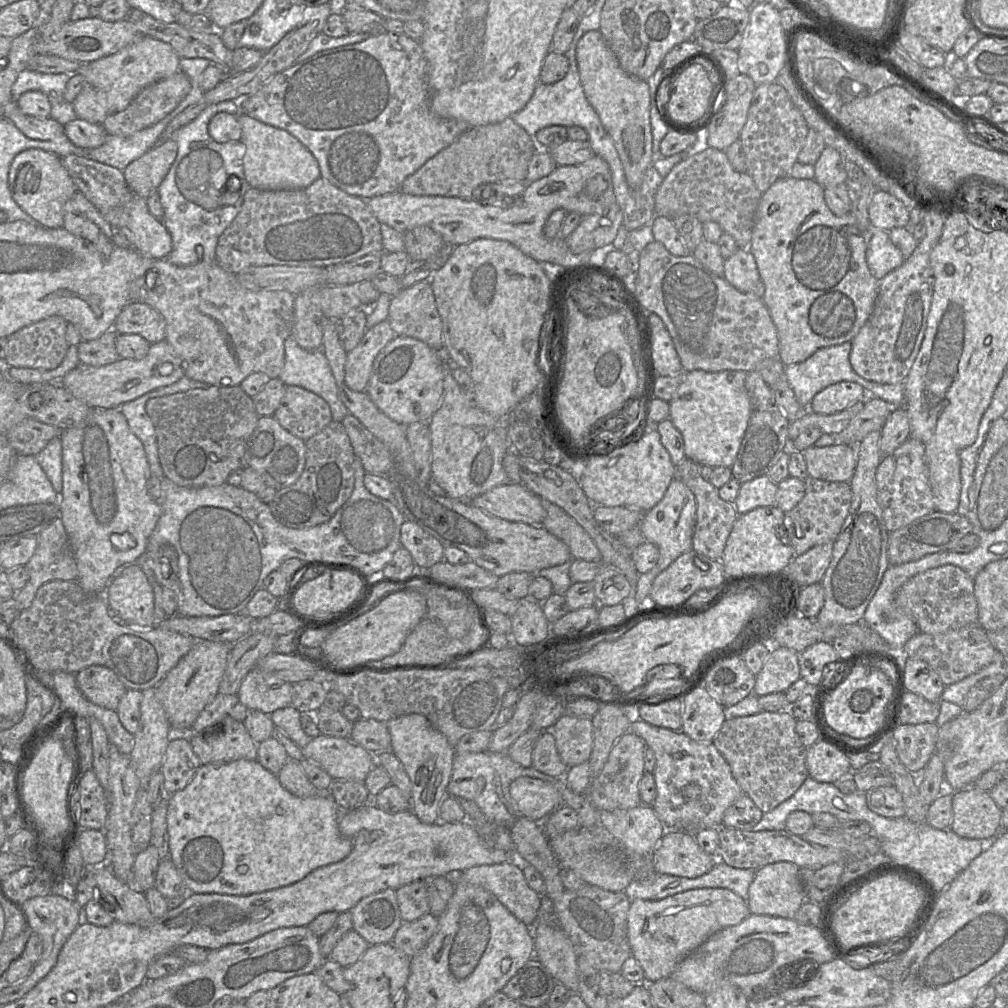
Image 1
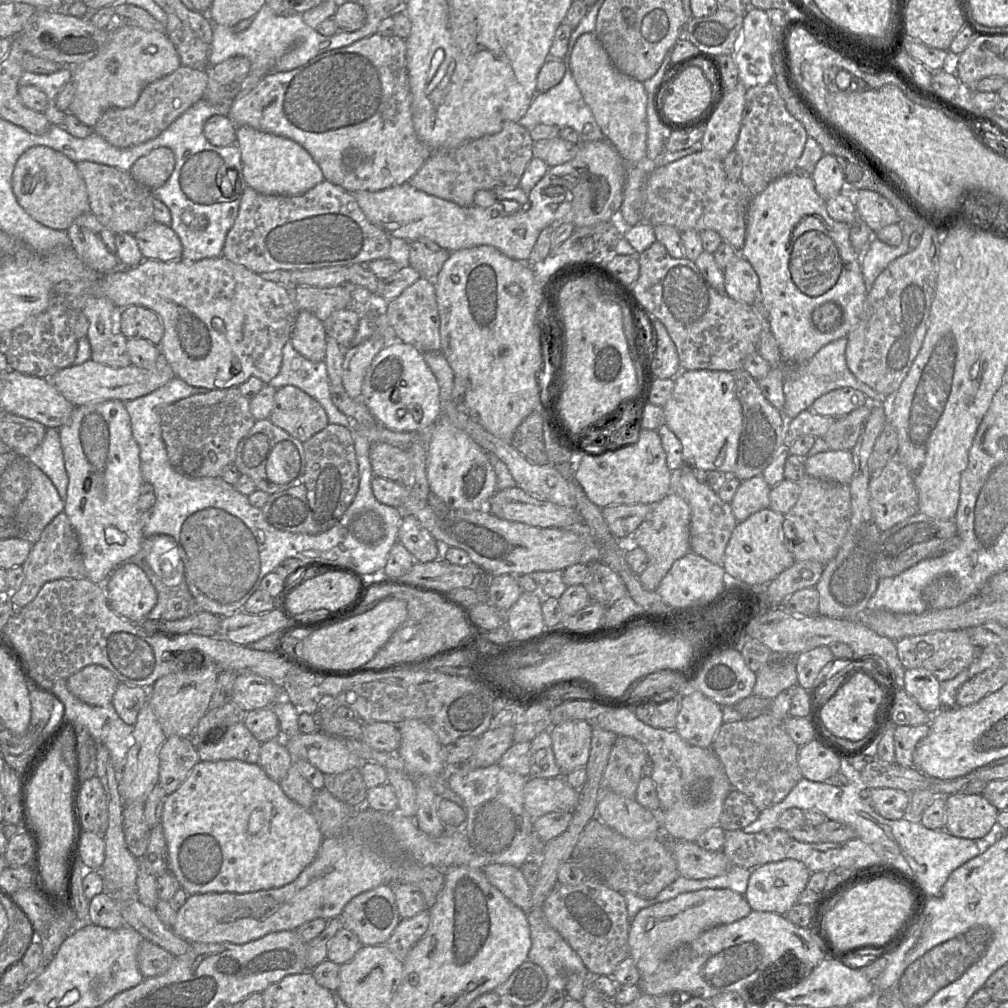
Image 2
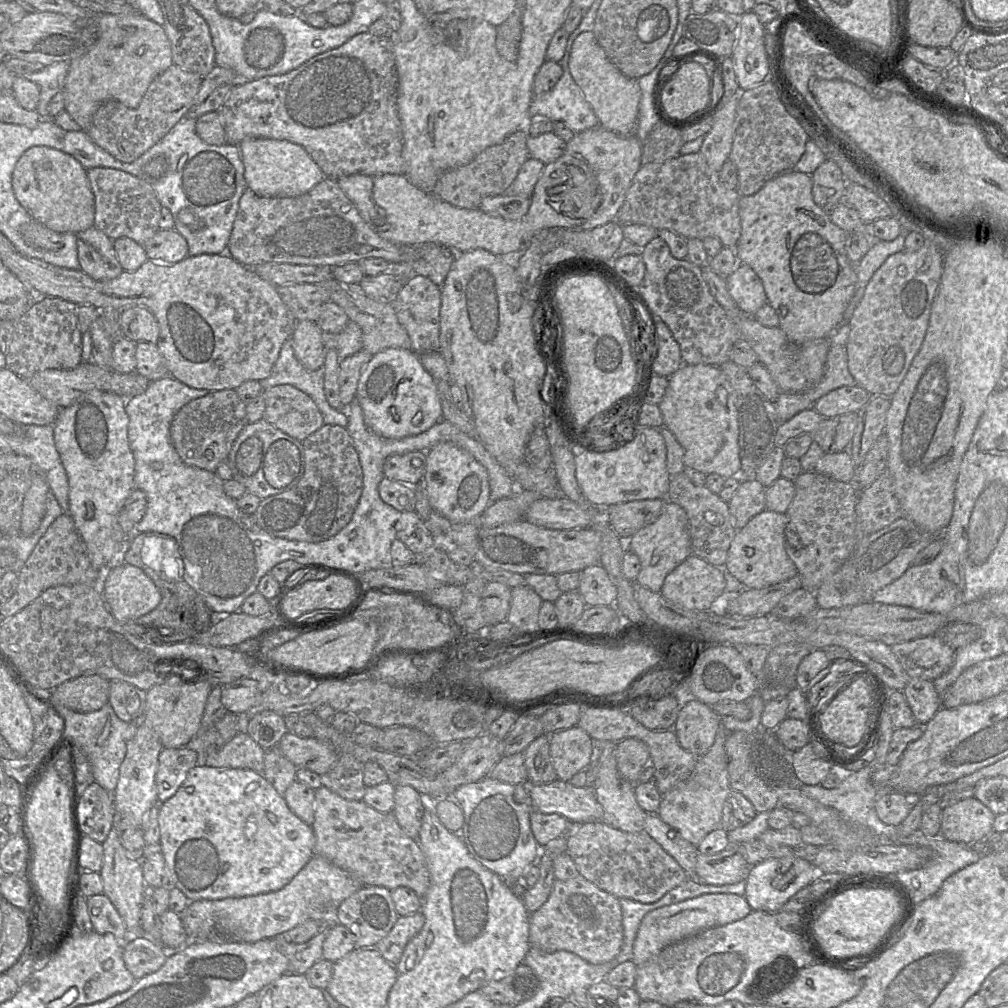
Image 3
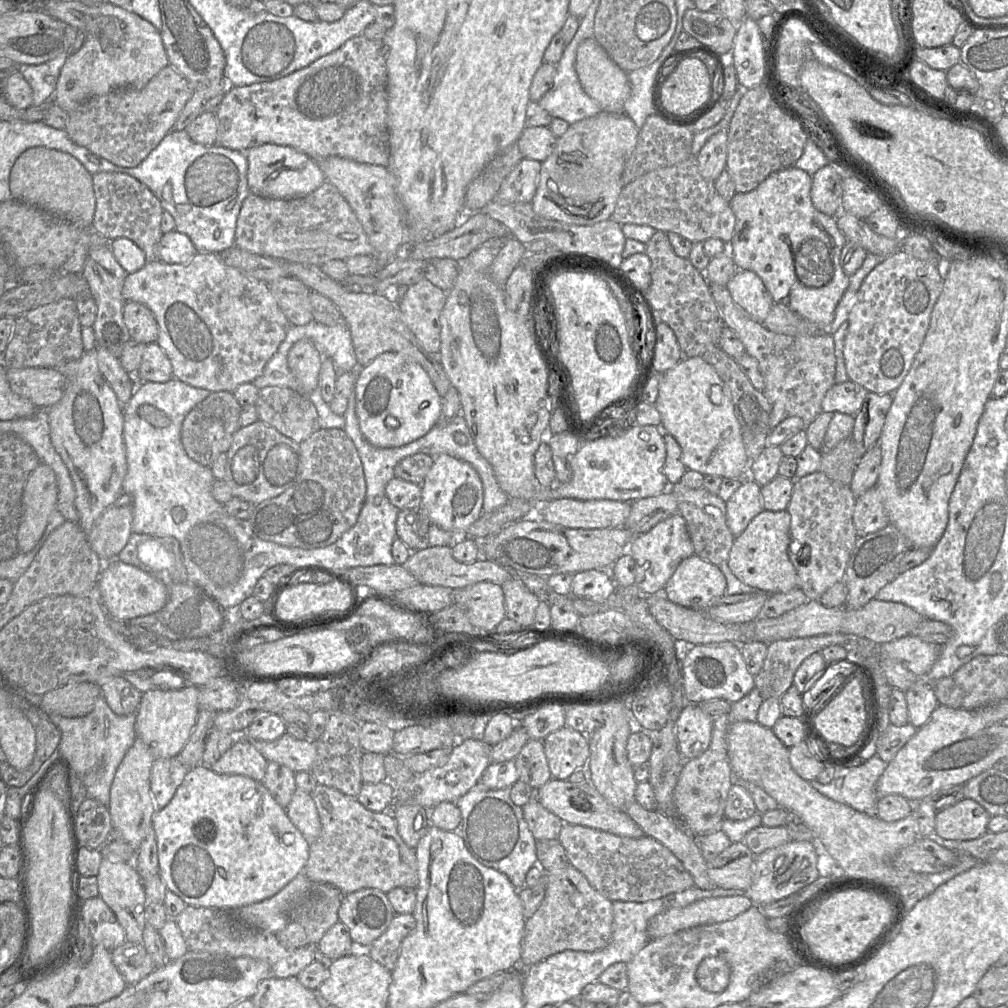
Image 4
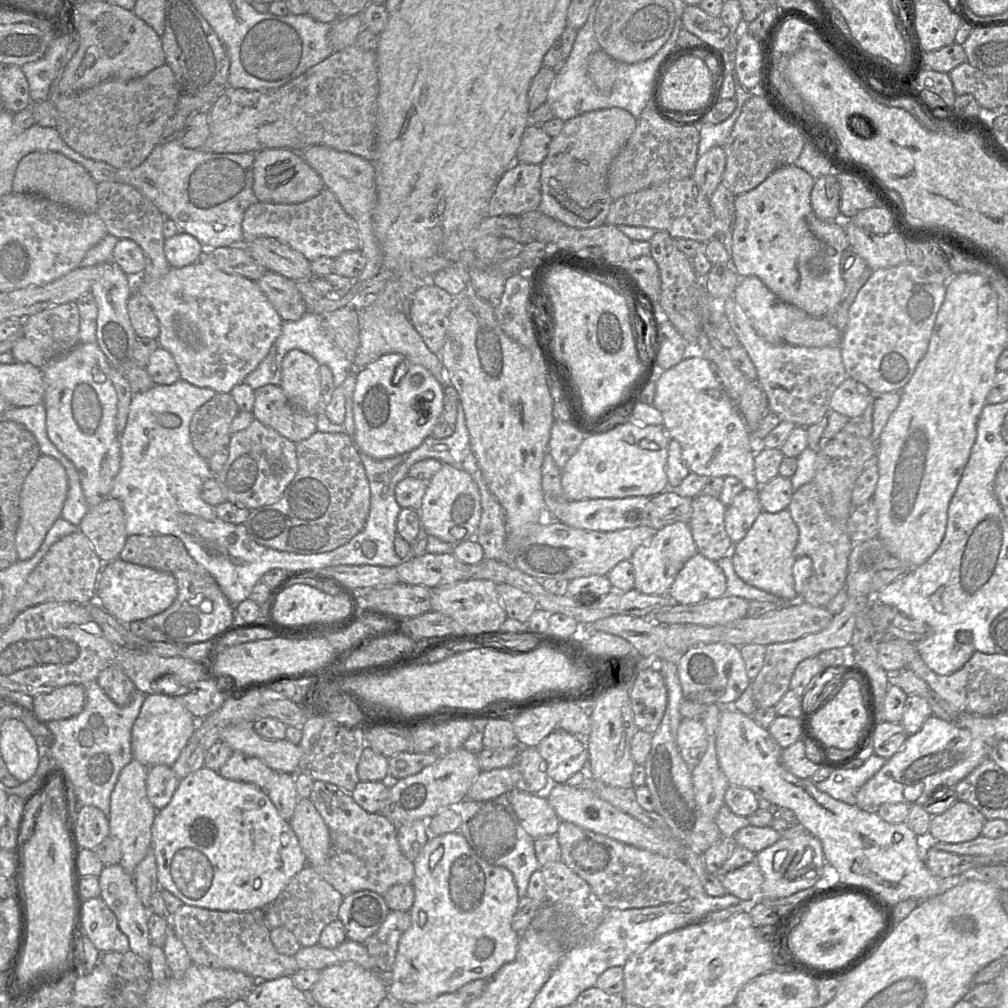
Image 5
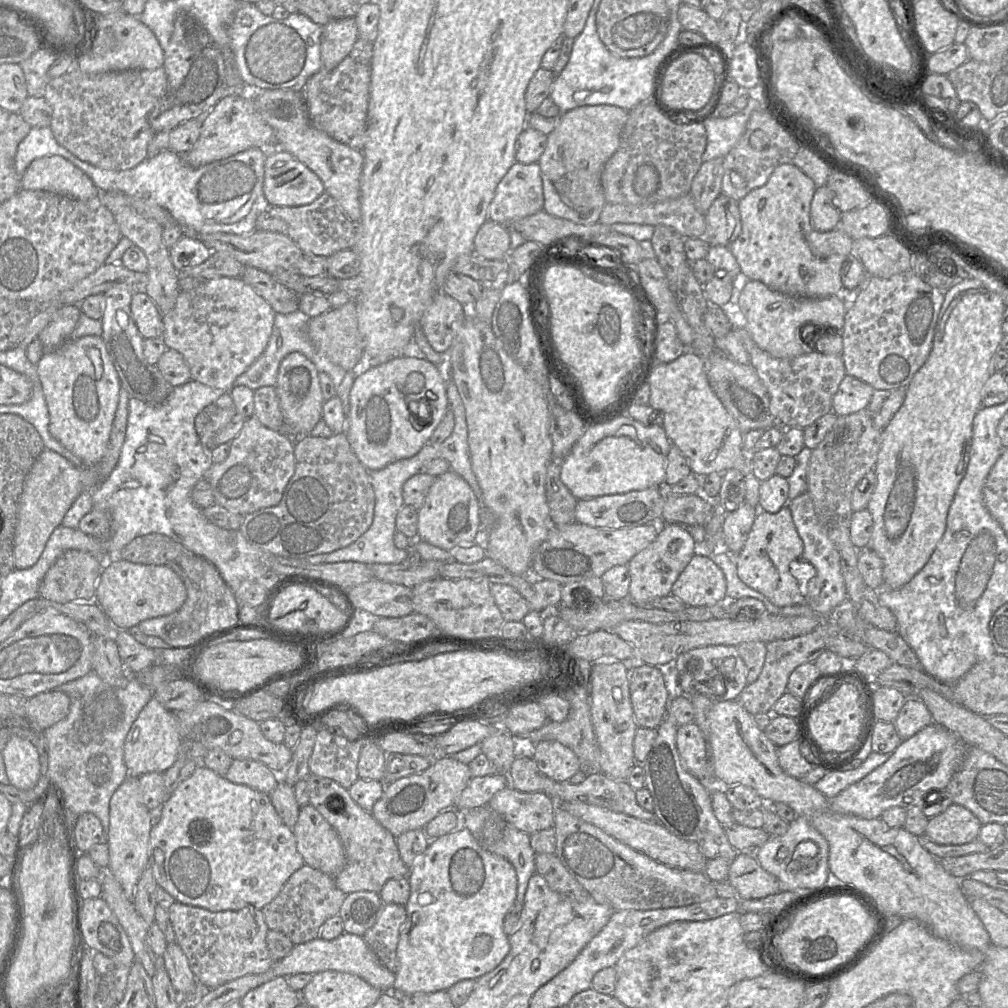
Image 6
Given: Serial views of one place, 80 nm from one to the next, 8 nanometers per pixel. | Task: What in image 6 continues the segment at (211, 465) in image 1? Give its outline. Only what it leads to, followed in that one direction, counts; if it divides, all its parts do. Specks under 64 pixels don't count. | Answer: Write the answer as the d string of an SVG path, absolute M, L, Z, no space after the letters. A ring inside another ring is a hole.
M230 393L221 395L215 402L206 406L195 418L195 429L205 449L211 451L218 432L237 414Z

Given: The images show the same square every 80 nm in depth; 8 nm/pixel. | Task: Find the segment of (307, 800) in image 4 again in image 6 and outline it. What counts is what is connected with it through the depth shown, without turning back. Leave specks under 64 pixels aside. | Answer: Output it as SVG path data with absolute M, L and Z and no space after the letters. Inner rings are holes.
M311 805L302 806L292 829L306 865L331 877L345 867L346 854L337 831Z

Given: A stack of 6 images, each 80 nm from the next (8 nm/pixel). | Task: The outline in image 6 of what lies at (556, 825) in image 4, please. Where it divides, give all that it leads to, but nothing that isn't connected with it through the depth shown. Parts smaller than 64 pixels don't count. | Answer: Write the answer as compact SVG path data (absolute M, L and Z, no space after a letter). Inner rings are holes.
M507 787L488 806L527 835L554 828L556 802L544 792L520 792Z

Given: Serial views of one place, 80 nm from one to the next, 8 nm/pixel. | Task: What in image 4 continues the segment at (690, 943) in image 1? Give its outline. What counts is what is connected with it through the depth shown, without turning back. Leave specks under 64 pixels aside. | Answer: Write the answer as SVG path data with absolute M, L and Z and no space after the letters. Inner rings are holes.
M719 896L697 900L682 908L671 908L648 923L650 940L692 927L726 922L749 910L754 903L747 896Z

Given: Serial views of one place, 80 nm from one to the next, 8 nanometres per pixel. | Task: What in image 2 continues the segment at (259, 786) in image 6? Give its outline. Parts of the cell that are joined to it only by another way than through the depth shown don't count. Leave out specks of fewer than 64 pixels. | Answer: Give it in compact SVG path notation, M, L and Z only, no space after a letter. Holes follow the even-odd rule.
M244 722L225 729L222 738L213 744L196 744L199 759L205 762L240 760L256 764L260 758L261 743L247 729Z

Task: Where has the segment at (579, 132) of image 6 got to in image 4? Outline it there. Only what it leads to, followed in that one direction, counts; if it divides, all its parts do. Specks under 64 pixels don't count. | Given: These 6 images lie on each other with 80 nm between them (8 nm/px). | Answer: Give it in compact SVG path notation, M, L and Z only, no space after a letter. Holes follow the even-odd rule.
M600 112L570 124L568 130L557 138L553 152L541 163L536 193L531 202L534 212L545 219L568 225L594 225L610 219L624 188L622 173L636 147L638 132L633 120L625 113Z

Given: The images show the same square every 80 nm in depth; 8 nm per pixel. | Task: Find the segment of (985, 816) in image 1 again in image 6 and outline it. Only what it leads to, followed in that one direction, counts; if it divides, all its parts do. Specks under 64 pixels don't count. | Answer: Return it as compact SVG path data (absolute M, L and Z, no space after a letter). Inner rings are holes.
M952 803L944 812L929 818L924 835L940 845L962 845L976 840L981 826L970 810Z

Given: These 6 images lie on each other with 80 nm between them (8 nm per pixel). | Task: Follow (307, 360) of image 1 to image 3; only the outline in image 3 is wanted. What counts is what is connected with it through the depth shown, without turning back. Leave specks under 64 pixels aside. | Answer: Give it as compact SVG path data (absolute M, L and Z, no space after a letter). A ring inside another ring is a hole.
M292 338L287 339L280 350L268 378L259 381L263 390L288 384L310 396L318 406L324 424L339 425L347 428L348 417L332 408L324 392L324 366L318 370L307 370L295 357Z

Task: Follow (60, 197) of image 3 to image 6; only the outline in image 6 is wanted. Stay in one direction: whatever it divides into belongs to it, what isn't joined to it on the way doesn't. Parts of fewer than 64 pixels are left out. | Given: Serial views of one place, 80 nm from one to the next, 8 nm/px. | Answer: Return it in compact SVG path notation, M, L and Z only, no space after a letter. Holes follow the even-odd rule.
M48 155L33 160L20 179L20 187L78 200L89 200L102 193L89 176L59 155Z

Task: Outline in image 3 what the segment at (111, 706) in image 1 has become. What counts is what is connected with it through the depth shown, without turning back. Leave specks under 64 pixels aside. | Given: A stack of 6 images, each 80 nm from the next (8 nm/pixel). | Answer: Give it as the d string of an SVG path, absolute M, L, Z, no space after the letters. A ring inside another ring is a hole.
M97 674L83 675L65 681L51 690L51 697L70 710L89 713L108 703L109 691L109 680Z

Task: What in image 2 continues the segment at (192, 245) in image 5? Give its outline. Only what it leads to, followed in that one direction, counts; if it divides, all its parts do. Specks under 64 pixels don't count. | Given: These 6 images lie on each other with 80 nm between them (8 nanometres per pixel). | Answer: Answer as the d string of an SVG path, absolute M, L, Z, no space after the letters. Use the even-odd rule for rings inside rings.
M153 221L134 237L144 259L163 262L181 260L182 243L170 226Z

